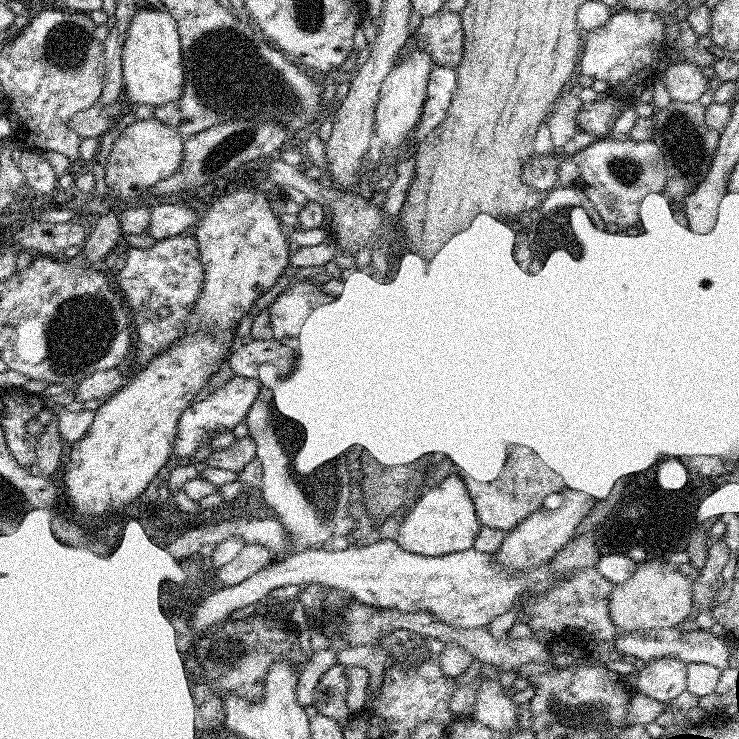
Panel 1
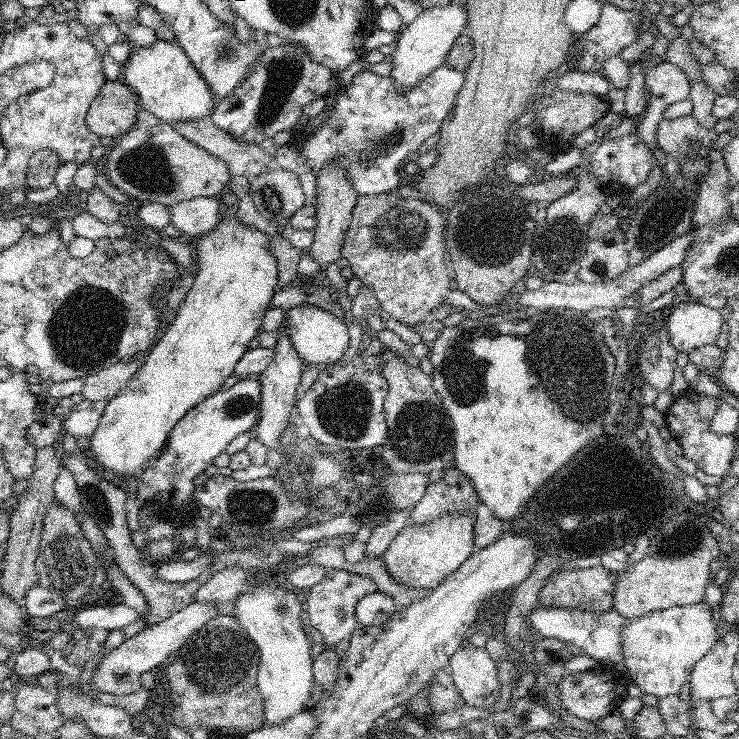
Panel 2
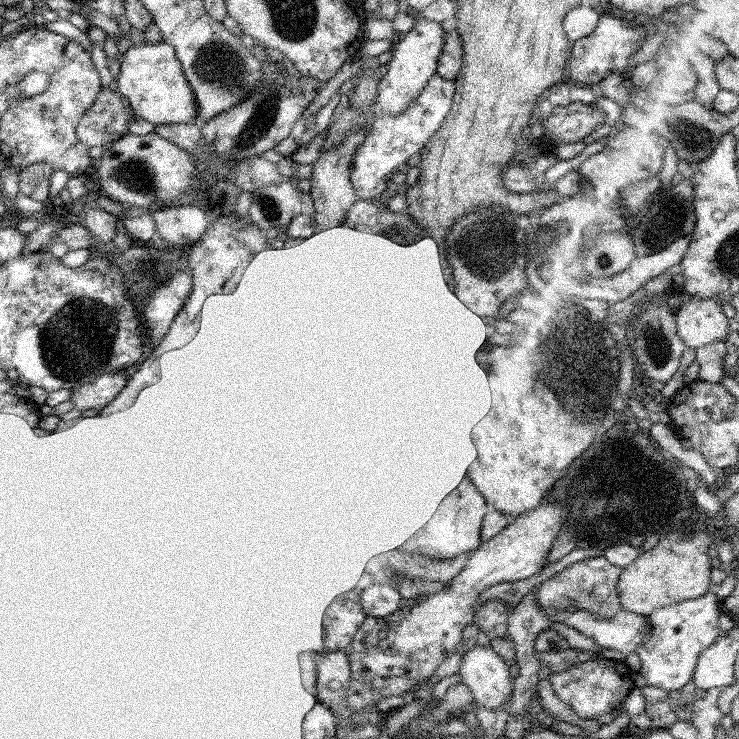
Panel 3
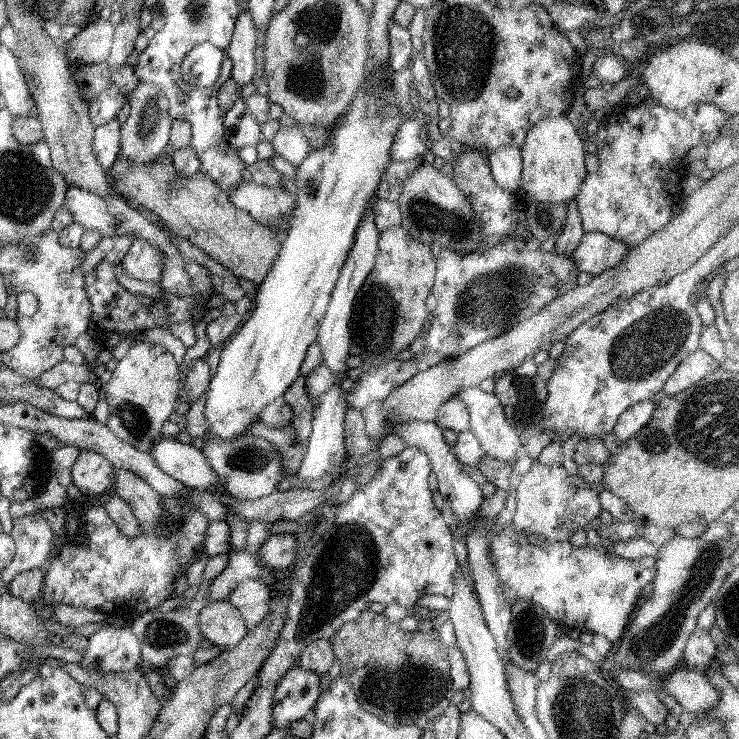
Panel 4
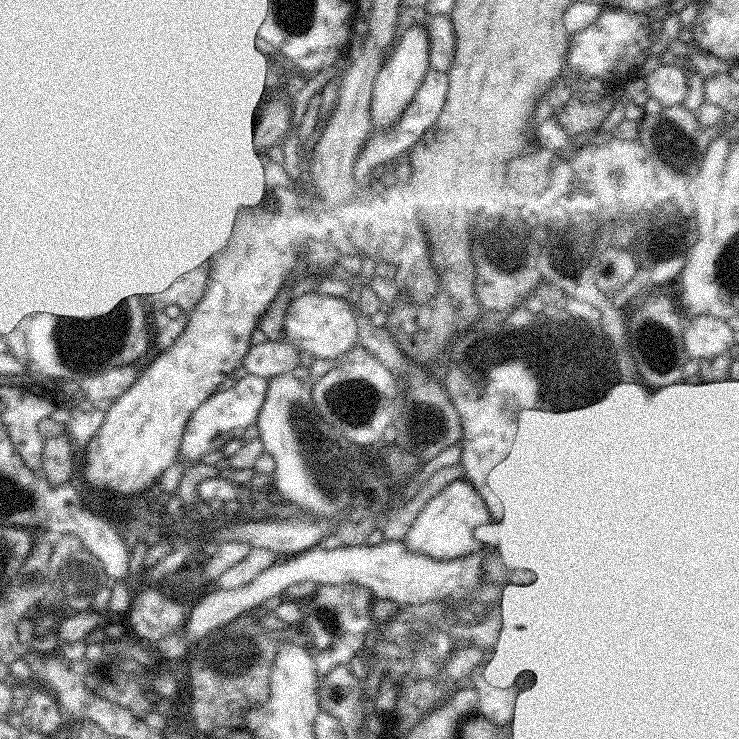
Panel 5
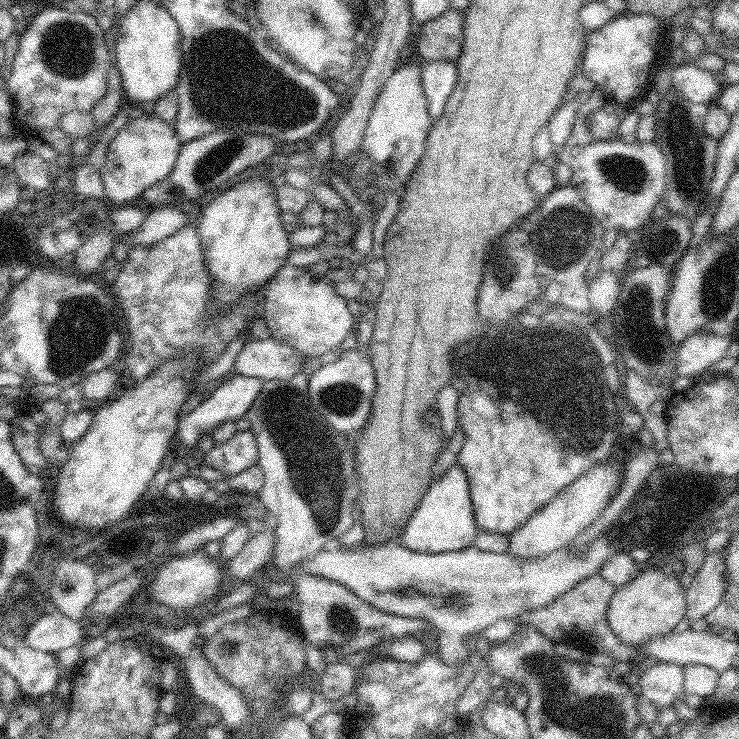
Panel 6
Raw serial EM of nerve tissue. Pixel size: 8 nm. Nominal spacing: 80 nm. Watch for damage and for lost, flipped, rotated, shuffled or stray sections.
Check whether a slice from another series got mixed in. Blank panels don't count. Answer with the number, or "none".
4

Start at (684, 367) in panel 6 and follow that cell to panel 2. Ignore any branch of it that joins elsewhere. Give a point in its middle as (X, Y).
(691, 325)

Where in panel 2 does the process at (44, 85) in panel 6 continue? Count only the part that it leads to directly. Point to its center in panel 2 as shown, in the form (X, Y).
(57, 119)

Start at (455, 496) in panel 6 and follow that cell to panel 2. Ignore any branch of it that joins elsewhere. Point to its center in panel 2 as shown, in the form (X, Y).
(422, 556)

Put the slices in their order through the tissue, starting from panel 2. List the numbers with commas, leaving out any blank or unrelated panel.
2, 3, 5, 1, 6

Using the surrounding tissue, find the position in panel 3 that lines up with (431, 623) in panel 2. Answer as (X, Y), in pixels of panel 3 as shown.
(437, 614)

